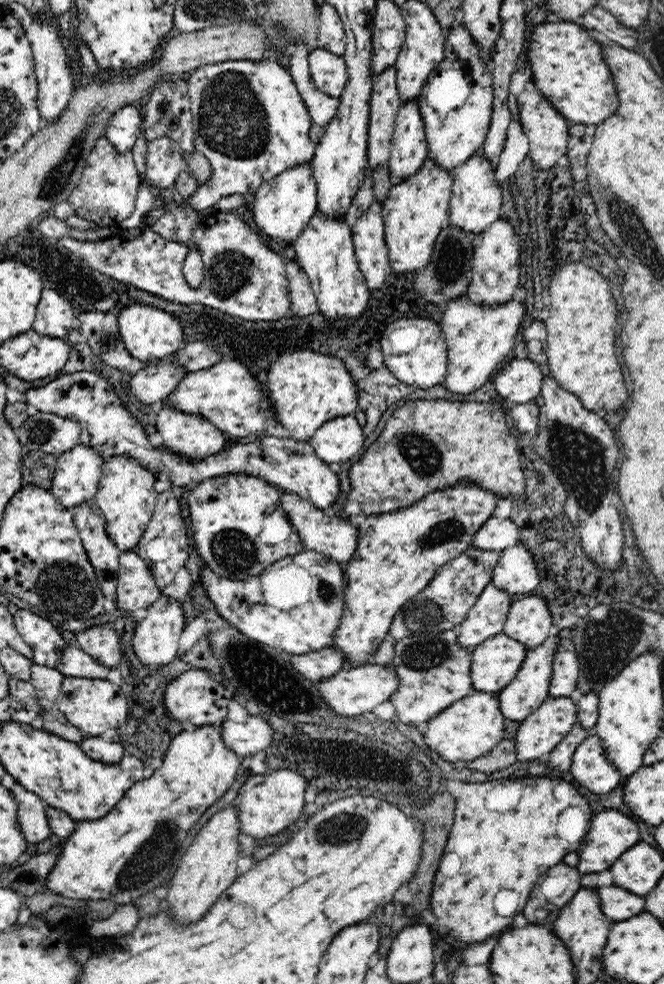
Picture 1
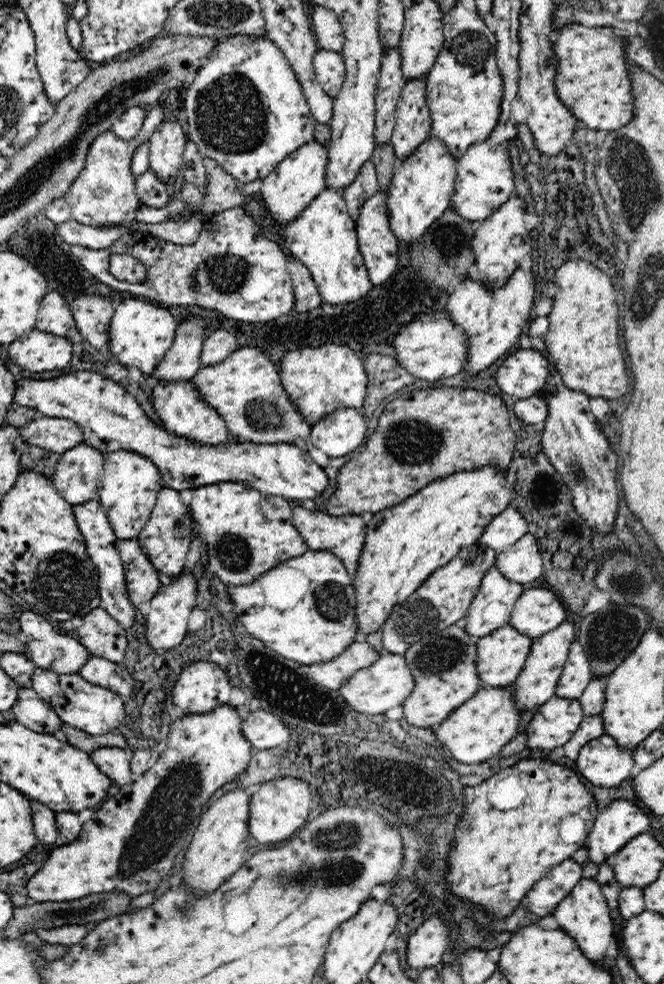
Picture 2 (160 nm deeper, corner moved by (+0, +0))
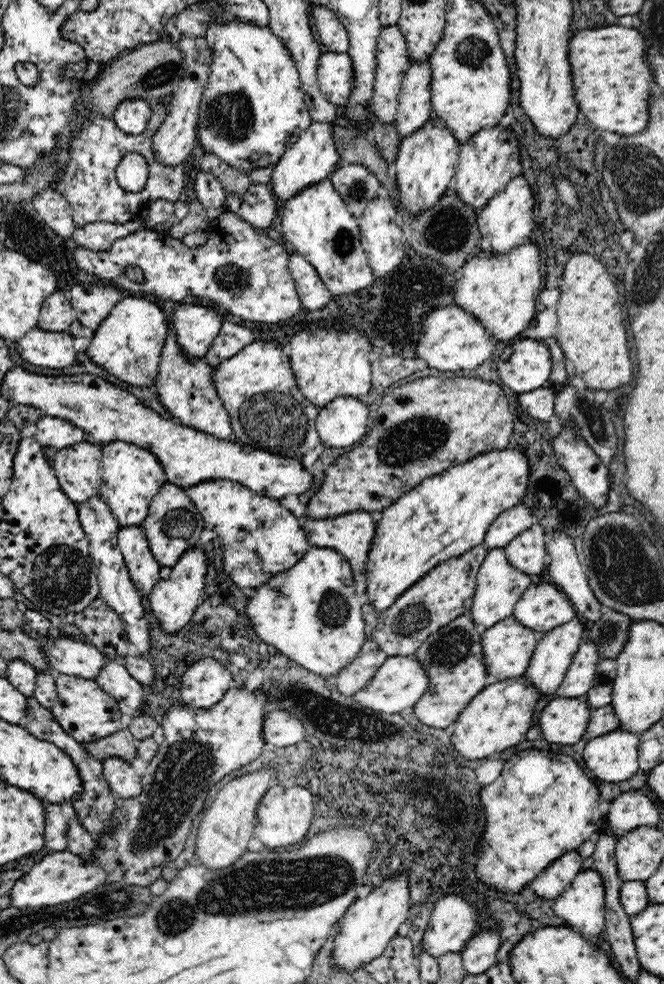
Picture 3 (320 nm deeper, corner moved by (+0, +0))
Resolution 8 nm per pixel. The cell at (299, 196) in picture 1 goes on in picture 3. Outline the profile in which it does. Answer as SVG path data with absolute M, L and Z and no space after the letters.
M312 121L310 126L300 134L296 142L292 143L279 162L276 163L270 184L274 195L278 196L280 200L286 201L288 198L298 194L306 186L328 179L337 168L340 156L338 149L336 149L333 126L334 122L332 121Z

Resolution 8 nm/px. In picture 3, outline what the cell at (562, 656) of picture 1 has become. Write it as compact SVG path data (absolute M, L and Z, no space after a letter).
M585 640L576 652L576 658L568 667L555 695L561 698L586 697L593 688L593 680L601 660L600 647L594 642Z

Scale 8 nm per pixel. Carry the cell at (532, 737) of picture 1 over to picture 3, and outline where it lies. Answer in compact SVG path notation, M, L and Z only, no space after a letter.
M555 697L542 710L538 725L544 740L550 744L574 745L586 734L591 712L594 708L586 697Z

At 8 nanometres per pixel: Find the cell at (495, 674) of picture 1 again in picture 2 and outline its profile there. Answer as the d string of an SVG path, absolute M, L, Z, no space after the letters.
M506 625L477 642L479 680L482 686L509 686L518 678L528 660L534 640Z

